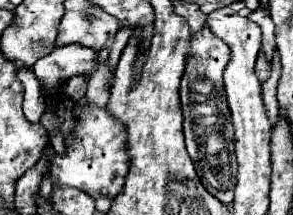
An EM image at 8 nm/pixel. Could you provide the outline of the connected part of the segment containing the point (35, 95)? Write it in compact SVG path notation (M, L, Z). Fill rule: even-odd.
M19 67L17 77L23 83L25 89L25 101L23 101L23 113L31 123L39 123L43 111L45 111L45 99L43 91L39 87L39 81L35 79L35 73L31 67Z

